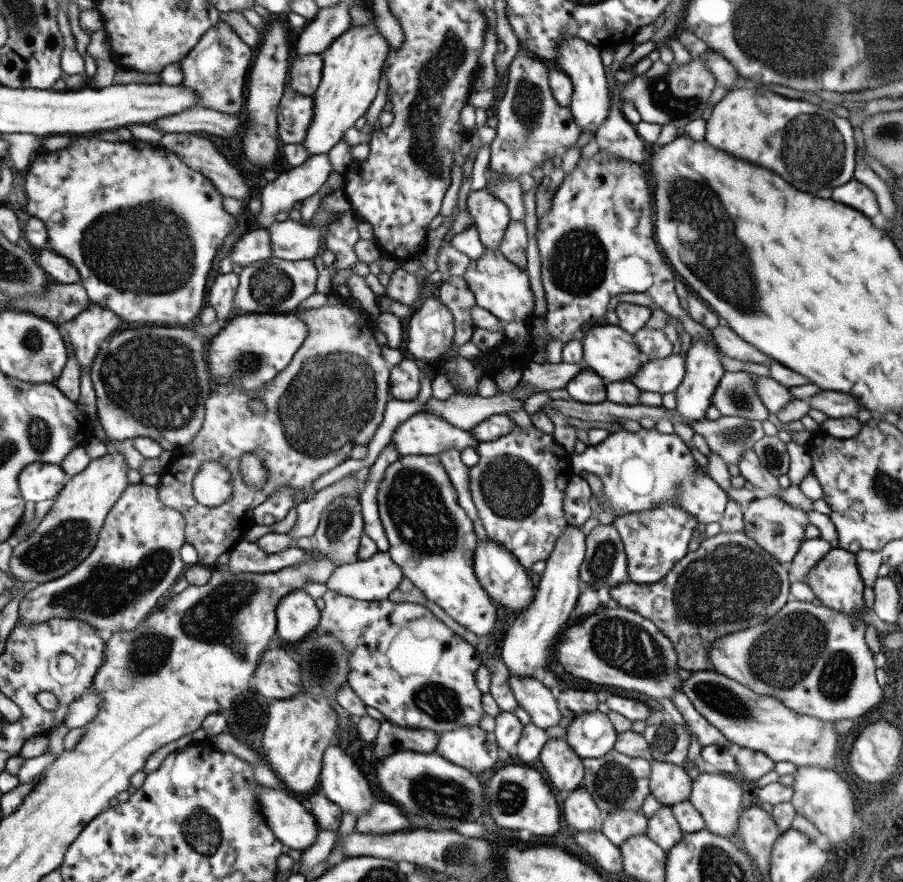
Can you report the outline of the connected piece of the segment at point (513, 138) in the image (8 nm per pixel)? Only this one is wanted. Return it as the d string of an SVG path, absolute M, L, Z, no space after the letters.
M521 45L518 46L513 61L507 67L507 84L503 98L497 102L495 108L497 118L496 133L489 143L489 171L501 177L511 177L518 180L521 174L530 174L533 169L540 168L544 162L551 160L553 156L561 156L567 148L579 138L580 128L573 121L573 115L569 108L558 106L552 98L548 85L549 72L543 66L543 62L535 57L535 54L525 51Z

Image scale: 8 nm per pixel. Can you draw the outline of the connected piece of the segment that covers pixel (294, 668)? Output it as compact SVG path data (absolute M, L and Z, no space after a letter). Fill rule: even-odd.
M285 646L263 652L252 675L254 689L265 698L288 699L300 691L299 666L297 666L297 662L293 662L289 658L288 649Z

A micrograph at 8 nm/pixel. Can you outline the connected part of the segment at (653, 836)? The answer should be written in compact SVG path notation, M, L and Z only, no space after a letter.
M667 805L659 807L659 810L646 819L644 834L665 852L682 837L682 833Z

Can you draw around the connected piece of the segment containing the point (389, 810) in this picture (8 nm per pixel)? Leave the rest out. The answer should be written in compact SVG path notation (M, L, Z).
M375 804L363 816L356 819L354 832L361 834L392 833L409 827L406 816L391 804Z

